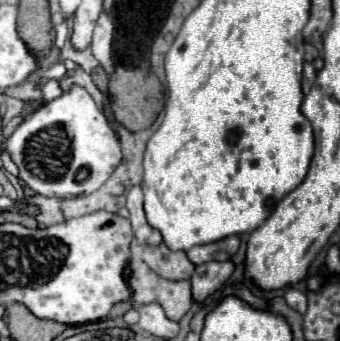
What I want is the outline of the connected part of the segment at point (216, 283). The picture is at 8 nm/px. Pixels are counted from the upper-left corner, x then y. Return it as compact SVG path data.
M210 261L196 265L196 271L190 279L192 283L192 297L196 303L202 303L206 297L210 297L214 291L218 291L224 281L232 275L234 263L232 261Z

